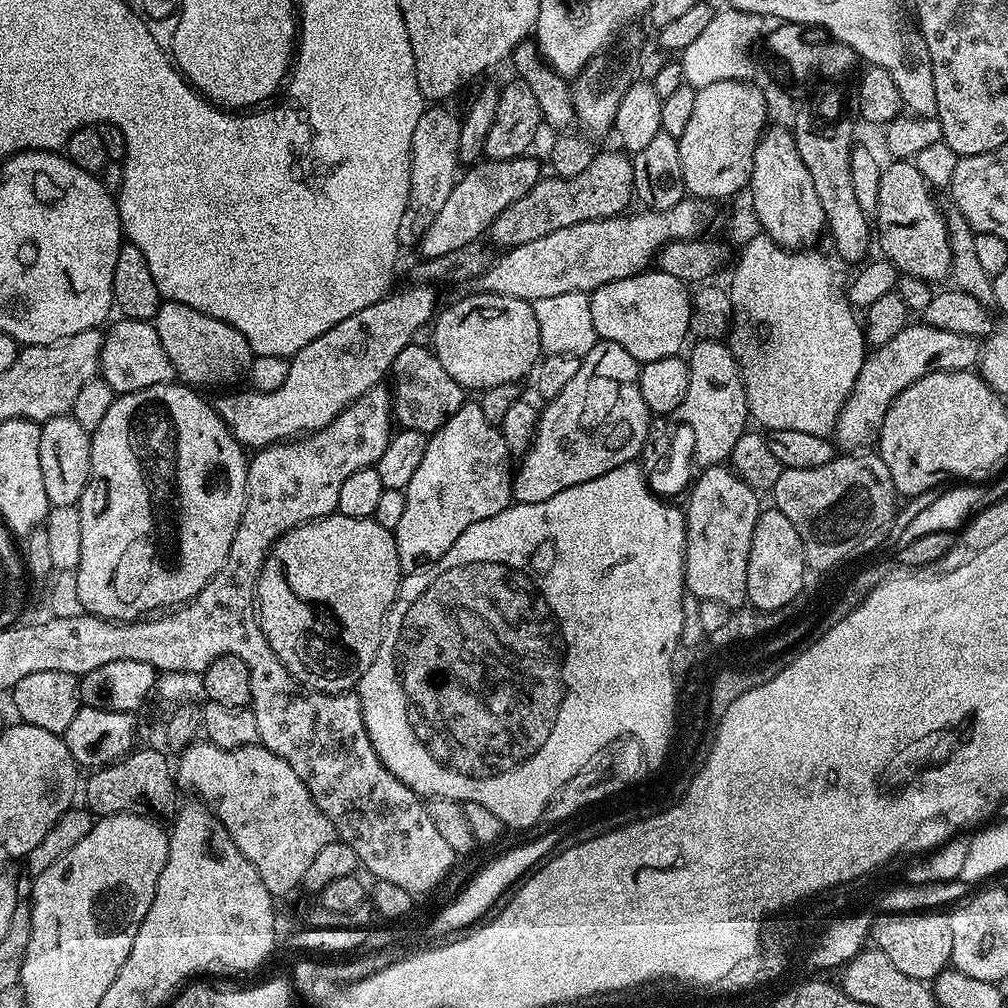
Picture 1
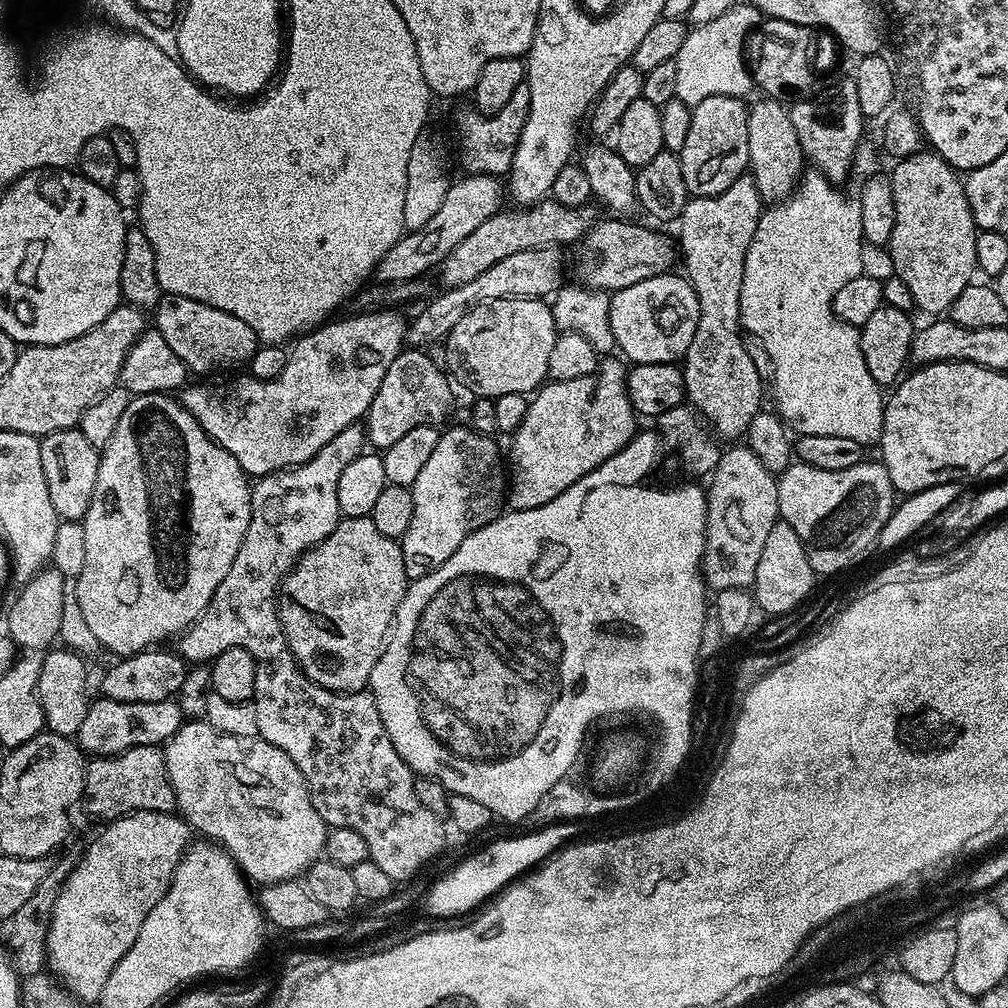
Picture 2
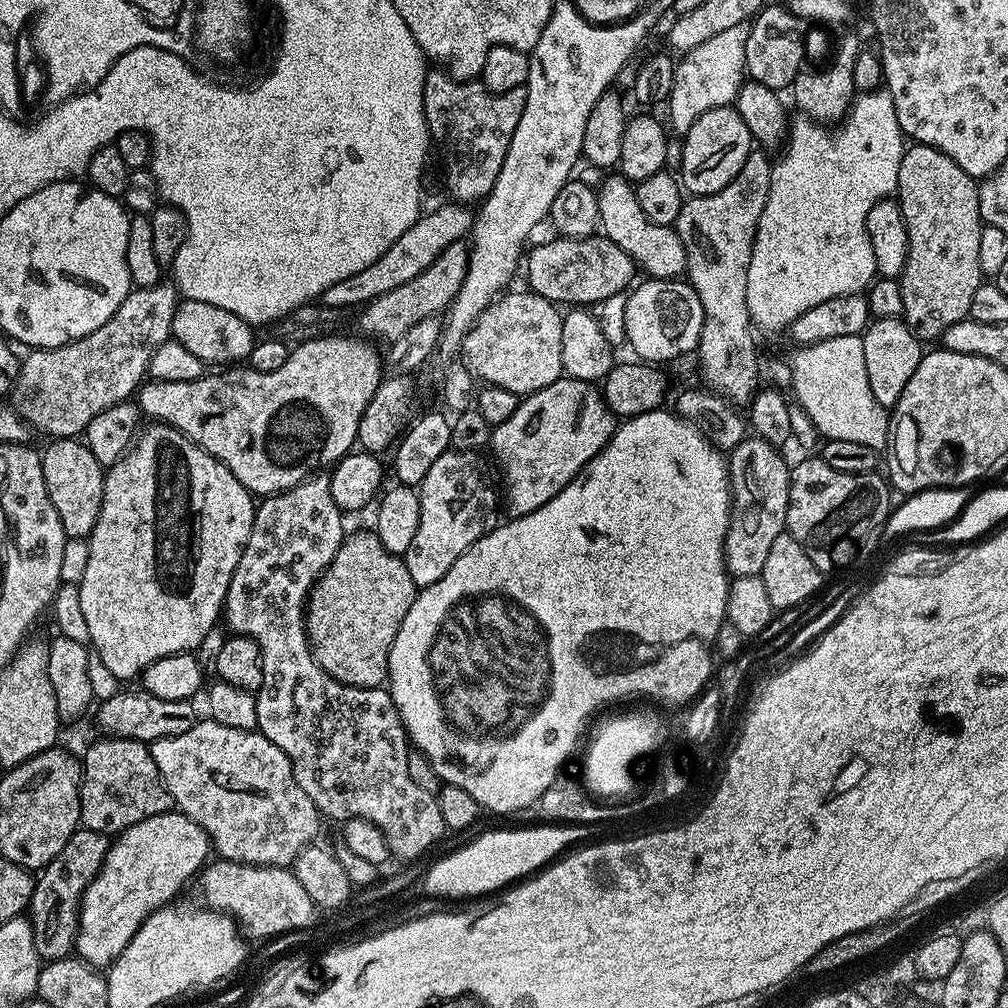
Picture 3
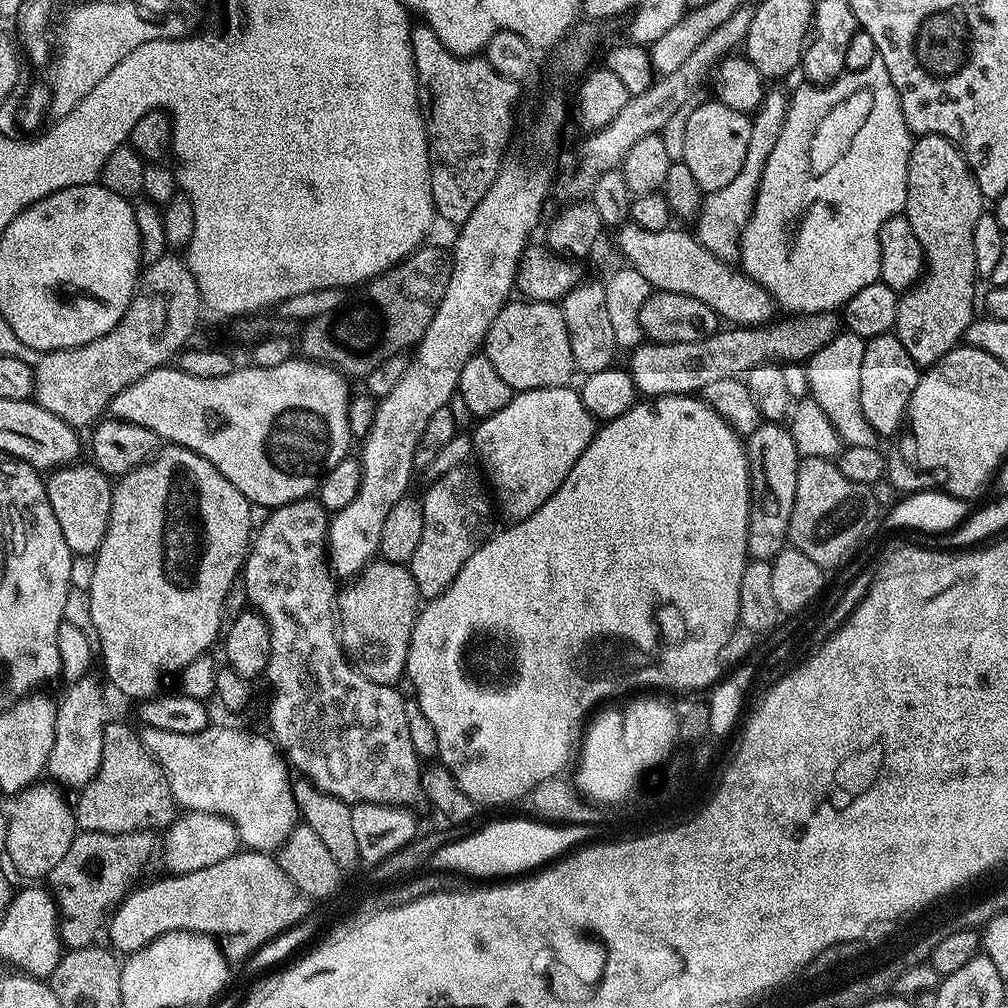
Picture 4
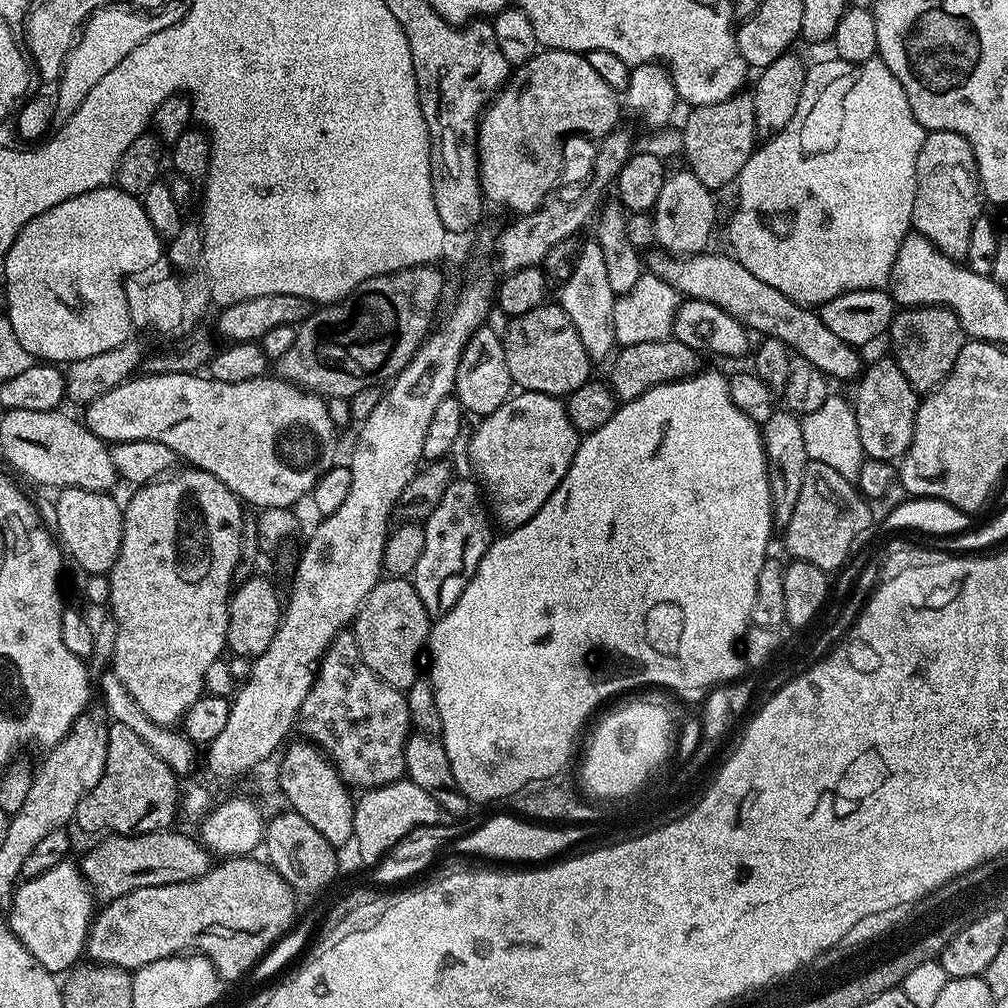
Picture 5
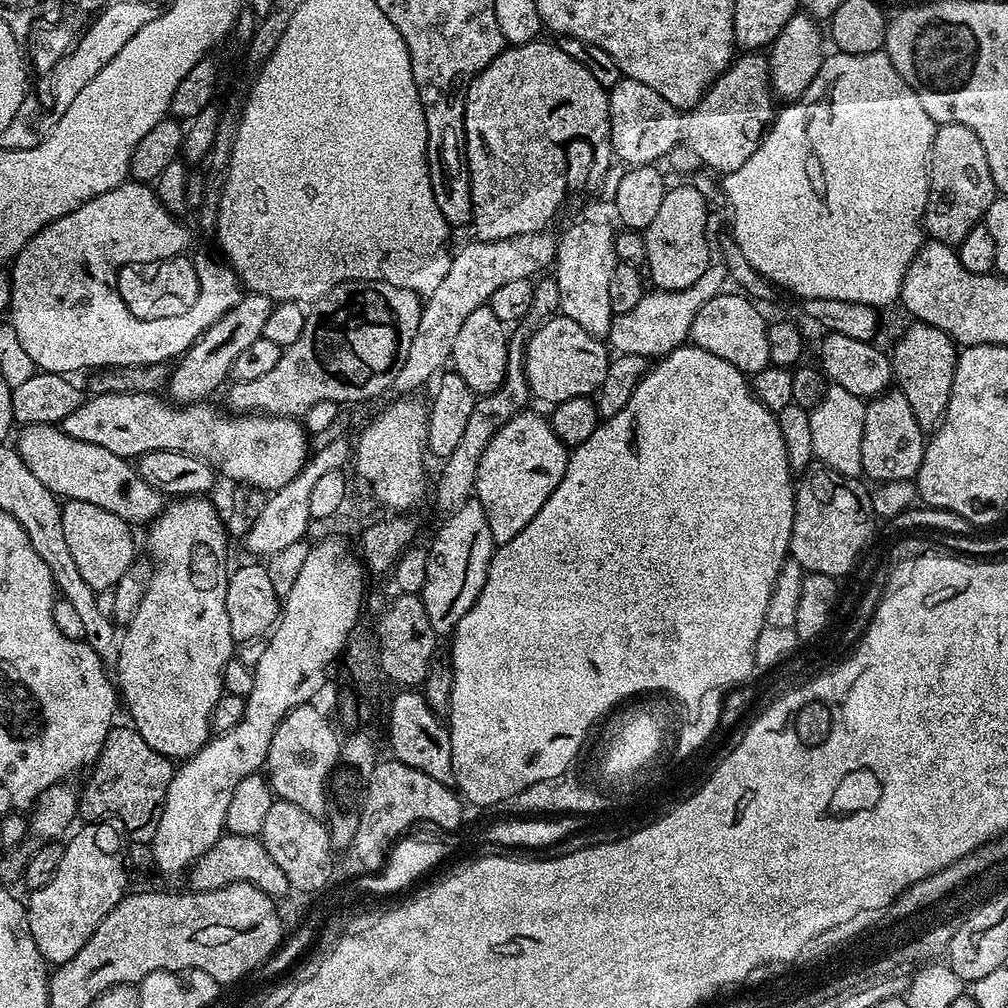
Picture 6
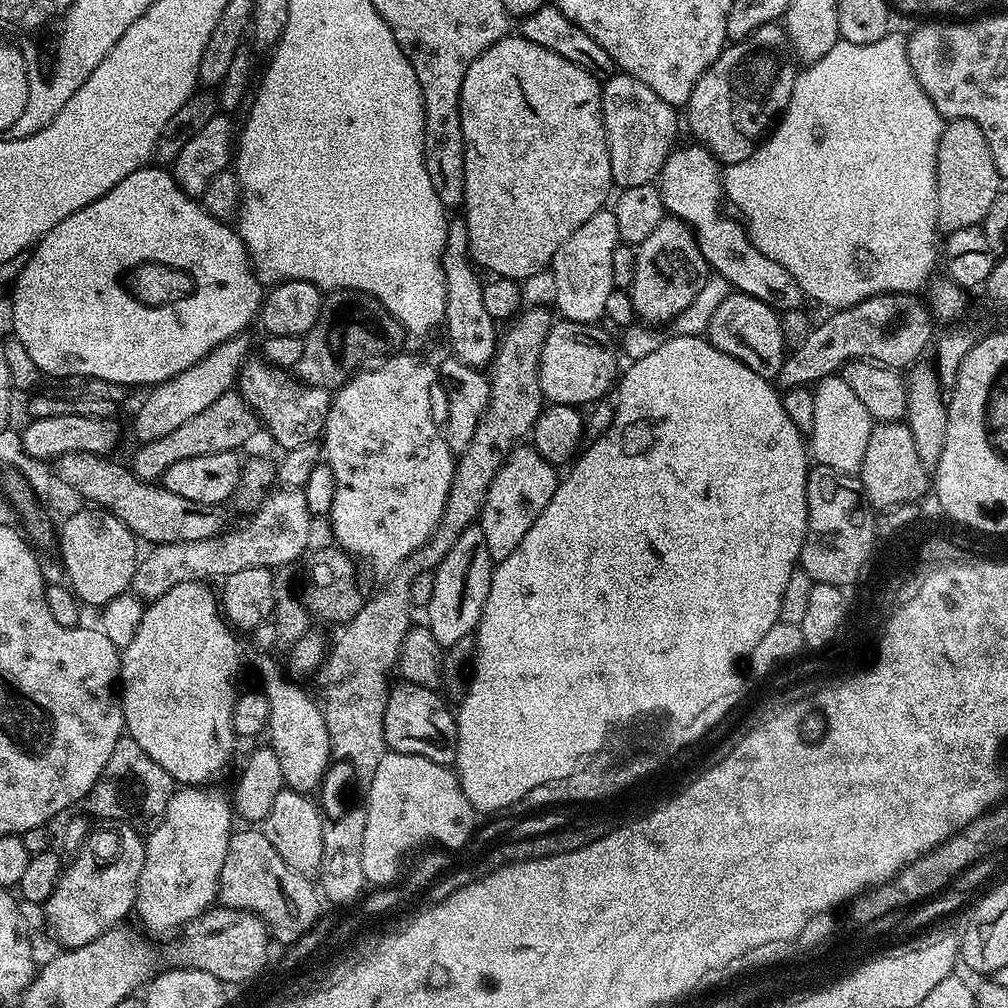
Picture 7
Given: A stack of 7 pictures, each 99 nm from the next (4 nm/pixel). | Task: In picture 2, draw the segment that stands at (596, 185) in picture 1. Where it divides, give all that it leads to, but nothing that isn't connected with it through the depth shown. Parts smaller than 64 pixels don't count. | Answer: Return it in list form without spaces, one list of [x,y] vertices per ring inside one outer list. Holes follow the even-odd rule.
[[[545,198],[539,204],[531,206],[520,206],[515,209],[517,212],[501,210],[495,212],[482,226],[476,227],[467,238],[462,238],[454,250],[445,258],[443,264],[439,265],[439,283],[445,289],[460,287],[471,279],[476,278],[483,271],[489,270],[502,258],[518,251],[526,251],[531,248],[555,248],[562,244],[575,245],[584,239],[584,235],[592,229],[598,219],[598,213],[592,206],[583,208],[571,208],[562,206],[558,201]]]

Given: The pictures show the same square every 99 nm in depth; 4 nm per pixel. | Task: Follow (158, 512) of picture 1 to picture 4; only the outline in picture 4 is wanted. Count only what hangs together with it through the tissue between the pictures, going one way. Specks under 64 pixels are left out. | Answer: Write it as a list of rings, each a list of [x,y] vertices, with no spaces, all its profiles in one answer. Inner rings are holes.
[[[165,443],[163,447],[157,451],[156,455],[152,459],[148,460],[144,464],[139,464],[137,468],[134,469],[130,474],[119,477],[115,481],[114,487],[112,489],[112,505],[110,506],[110,522],[106,526],[106,538],[102,538],[102,546],[96,551],[94,557],[96,565],[94,566],[94,578],[90,581],[90,586],[87,590],[90,598],[90,615],[93,618],[94,630],[97,631],[97,641],[98,641],[98,654],[104,658],[104,672],[108,675],[108,680],[121,692],[124,696],[129,696],[130,699],[136,700],[135,702],[143,702],[145,700],[151,700],[153,696],[157,695],[161,691],[160,688],[160,676],[164,676],[167,672],[173,672],[173,674],[179,674],[184,671],[186,666],[190,666],[190,662],[194,662],[194,658],[205,655],[209,651],[208,647],[212,643],[217,643],[218,637],[222,632],[222,624],[220,628],[220,615],[224,612],[224,599],[228,596],[228,591],[232,588],[232,583],[237,583],[238,577],[241,575],[242,569],[244,567],[244,559],[248,556],[248,549],[250,547],[250,537],[254,532],[254,520],[252,524],[252,512],[254,512],[253,505],[249,504],[248,500],[244,495],[242,495],[239,490],[234,486],[234,482],[230,482],[226,478],[222,478],[222,474],[218,474],[218,470],[212,463],[210,463],[206,458],[202,458],[198,454],[194,454],[190,450],[186,450],[182,446],[177,444]]]

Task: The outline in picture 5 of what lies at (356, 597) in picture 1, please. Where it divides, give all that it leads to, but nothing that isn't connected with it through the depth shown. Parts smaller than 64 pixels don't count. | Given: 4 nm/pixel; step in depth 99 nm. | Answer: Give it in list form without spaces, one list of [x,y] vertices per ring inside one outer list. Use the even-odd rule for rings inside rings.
[[[381,578],[364,600],[354,621],[354,631],[358,650],[366,666],[370,666],[370,670],[374,670],[382,682],[407,690],[417,680],[416,663],[420,656],[422,660],[428,642],[430,617],[411,579]]]

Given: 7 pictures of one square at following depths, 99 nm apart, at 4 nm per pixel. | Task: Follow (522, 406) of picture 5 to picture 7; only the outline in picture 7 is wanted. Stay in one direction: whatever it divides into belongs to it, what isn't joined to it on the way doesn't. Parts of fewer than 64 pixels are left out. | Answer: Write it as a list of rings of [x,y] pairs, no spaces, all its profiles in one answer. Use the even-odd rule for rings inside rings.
[[[531,446],[515,448],[500,467],[494,482],[490,482],[490,490],[486,494],[486,502],[482,506],[478,521],[482,534],[486,534],[486,546],[493,561],[510,558],[518,542],[526,538],[526,530],[530,530],[530,526],[538,522],[538,514],[542,514],[550,498],[554,498],[558,483],[556,472],[557,469],[551,464],[545,464]]]

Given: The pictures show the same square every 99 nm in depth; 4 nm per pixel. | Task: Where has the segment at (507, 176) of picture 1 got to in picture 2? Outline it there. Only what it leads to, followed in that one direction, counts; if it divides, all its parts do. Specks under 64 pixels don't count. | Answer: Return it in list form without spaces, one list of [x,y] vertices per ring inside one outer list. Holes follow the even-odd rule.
[[[464,174],[461,177],[461,180],[456,178],[451,181],[442,206],[435,211],[434,216],[424,226],[420,229],[405,231],[400,240],[394,242],[394,246],[390,246],[390,250],[382,258],[382,262],[375,271],[375,275],[381,281],[397,282],[431,273],[433,269],[443,264],[450,250],[454,250],[454,246],[458,246],[462,238],[467,238],[476,227],[486,222],[486,218],[501,211],[500,199],[506,196],[506,192],[497,177],[486,174],[477,176]]]

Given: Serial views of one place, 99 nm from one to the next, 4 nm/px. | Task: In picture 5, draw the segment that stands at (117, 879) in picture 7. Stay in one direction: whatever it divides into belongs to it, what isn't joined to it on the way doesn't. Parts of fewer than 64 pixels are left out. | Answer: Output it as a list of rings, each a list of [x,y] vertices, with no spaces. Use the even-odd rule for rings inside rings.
[[[66,858],[62,862],[50,866],[50,870],[46,870],[42,874],[27,877],[13,891],[10,897],[11,904],[12,909],[6,913],[10,930],[16,935],[18,942],[22,942],[22,946],[26,946],[26,950],[30,950],[30,954],[34,954],[34,958],[38,958],[38,962],[42,962],[42,966],[46,966],[46,970],[50,970],[54,974],[64,974],[77,967],[78,961],[85,955],[88,929],[92,927],[94,919],[94,907],[92,908],[94,893],[81,865],[79,868],[72,858]]]

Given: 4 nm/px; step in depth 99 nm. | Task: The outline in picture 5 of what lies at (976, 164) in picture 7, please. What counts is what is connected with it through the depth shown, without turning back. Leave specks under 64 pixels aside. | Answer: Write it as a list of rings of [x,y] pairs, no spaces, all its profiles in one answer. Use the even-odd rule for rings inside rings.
[[[928,132],[922,142],[922,150],[918,150],[913,229],[942,250],[942,254],[957,262],[963,261],[970,250],[970,230],[982,212],[980,204],[980,175],[970,142],[966,142],[962,134]]]

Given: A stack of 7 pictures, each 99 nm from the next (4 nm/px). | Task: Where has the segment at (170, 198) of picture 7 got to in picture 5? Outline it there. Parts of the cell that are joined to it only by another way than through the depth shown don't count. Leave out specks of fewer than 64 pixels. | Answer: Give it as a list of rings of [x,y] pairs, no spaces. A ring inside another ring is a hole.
[[[105,186],[98,190],[90,190],[86,194],[78,194],[66,202],[58,202],[58,206],[38,214],[38,218],[34,218],[30,222],[26,222],[26,226],[14,238],[14,246],[10,246],[10,250],[3,256],[4,281],[2,281],[2,287],[7,296],[6,317],[25,350],[41,361],[51,362],[56,366],[69,366],[79,360],[93,358],[94,355],[122,346],[133,335],[131,332],[134,332],[134,325],[128,309],[128,295],[124,292],[124,277],[134,274],[138,270],[146,270],[146,266],[154,266],[161,263],[161,260],[161,238],[154,230],[154,226],[150,226],[150,218],[146,218],[146,210],[137,197],[131,196],[129,192],[124,192],[115,186]]]

